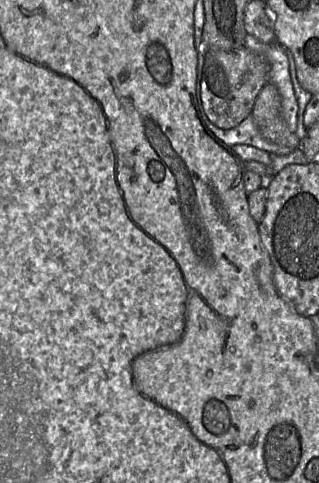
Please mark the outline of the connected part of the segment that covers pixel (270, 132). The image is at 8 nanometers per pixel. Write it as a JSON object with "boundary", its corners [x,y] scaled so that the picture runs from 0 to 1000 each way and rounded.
{"boundary":[[[837,172],[809,195],[799,215],[790,226],[790,242],[809,263],[818,280],[850,296],[871,298],[878,302],[909,304],[909,306],[940,306],[940,288],[925,275],[915,275],[893,253],[881,199],[862,176]]]}

